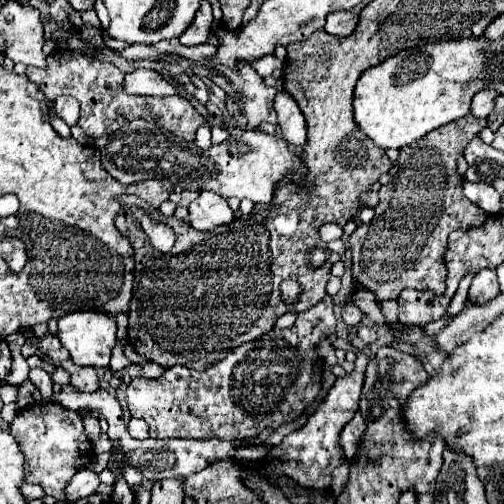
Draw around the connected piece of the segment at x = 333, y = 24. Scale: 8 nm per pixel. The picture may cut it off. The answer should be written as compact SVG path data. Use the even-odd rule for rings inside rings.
M348 10L348 12L332 12L326 16L324 30L334 36L350 36L358 24L358 12Z

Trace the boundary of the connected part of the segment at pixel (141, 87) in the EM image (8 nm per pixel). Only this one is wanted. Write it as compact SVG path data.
M138 68L132 74L126 74L124 88L126 88L128 94L140 94L140 96L168 96L168 94L176 94L174 85L166 82L154 70L146 70L146 68Z

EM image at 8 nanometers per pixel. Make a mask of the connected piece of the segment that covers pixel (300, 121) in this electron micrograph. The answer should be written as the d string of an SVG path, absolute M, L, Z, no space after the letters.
M280 92L274 98L274 110L278 114L278 126L282 130L282 136L286 142L302 148L306 144L306 120L298 108L298 104L292 100L288 92Z

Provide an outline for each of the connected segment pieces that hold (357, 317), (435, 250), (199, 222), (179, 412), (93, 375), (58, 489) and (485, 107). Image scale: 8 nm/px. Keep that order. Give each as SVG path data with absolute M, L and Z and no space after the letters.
M346 306L346 308L342 310L342 318L344 318L346 324L354 326L354 324L358 324L358 322L364 318L364 314L362 314L356 306Z
M454 122L428 132L414 144L400 150L398 156L398 174L392 178L390 184L380 188L380 204L374 208L376 218L368 224L360 224L348 238L350 252L352 252L352 274L354 280L372 290L378 300L394 300L400 296L404 288L416 288L416 290L432 290L436 294L444 292L444 278L446 278L446 266L444 266L444 252L446 252L446 240L448 234L454 230L474 228L484 224L488 218L486 212L482 212L476 204L466 200L462 194L462 178L456 172L456 160L464 154L466 144L476 136L478 132L464 132L464 122Z
M200 192L200 196L190 204L190 226L194 230L212 230L220 224L230 224L234 212L228 206L228 200L214 192Z
M326 296L322 302L298 314L292 330L272 330L260 340L246 342L228 352L224 360L214 364L204 372L190 370L182 364L176 364L164 372L158 380L134 378L128 388L128 410L134 418L142 418L150 426L152 438L222 438L222 440L240 440L252 438L264 428L276 430L286 422L298 420L304 410L318 398L322 392L322 372L324 366L318 364L316 344L332 334L336 328L334 302Z
M66 360L60 366L70 374L70 384L74 388L84 390L84 392L94 392L100 386L100 378L98 378L96 368L82 368L82 366L74 364L72 360Z
M44 402L20 410L14 422L10 424L10 432L12 436L16 436L26 456L24 462L26 482L40 484L46 494L54 496L58 502L64 502L66 484L80 468L88 466L88 462L92 460L92 442L84 434L82 418L74 410L66 410L60 404Z
M482 92L482 94L476 94L472 98L472 106L470 106L470 114L472 116L478 116L478 118L488 118L488 114L492 112L492 106L494 106L494 98L498 94L496 92Z

